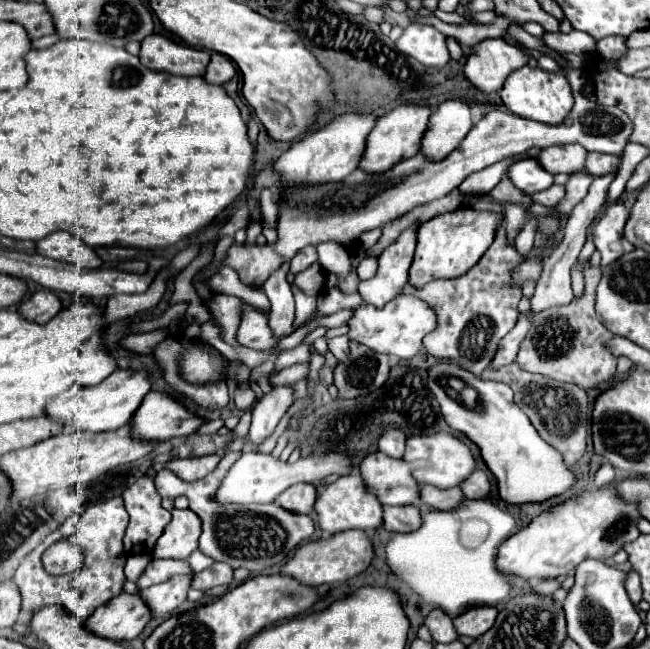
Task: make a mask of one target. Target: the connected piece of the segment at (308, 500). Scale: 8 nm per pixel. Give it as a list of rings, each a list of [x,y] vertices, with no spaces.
[[[296,484],[296,486],[290,486],[288,490],[284,490],[274,500],[274,504],[282,506],[282,508],[286,508],[290,512],[296,512],[296,514],[312,514],[316,498],[318,498],[316,486],[312,486],[312,484]]]

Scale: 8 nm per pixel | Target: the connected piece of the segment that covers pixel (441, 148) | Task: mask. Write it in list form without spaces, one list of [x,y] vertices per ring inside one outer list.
[[[446,100],[430,116],[420,142],[420,154],[430,162],[442,162],[464,140],[472,128],[470,106],[462,100]]]

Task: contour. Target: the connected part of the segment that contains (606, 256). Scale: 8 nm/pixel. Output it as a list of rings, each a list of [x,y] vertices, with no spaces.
[[[610,204],[600,222],[594,228],[594,244],[602,254],[602,266],[610,266],[622,254],[634,250],[634,246],[624,238],[624,224],[628,220],[628,210],[624,204]]]

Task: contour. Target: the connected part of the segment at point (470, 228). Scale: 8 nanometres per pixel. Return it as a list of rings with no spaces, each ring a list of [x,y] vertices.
[[[458,208],[454,212],[440,214],[418,228],[418,244],[414,252],[414,262],[410,266],[410,280],[408,284],[412,288],[422,288],[428,284],[432,278],[454,278],[460,274],[466,274],[478,258],[486,252],[486,248],[494,240],[496,226],[500,224],[498,214],[488,214],[488,212],[474,212],[468,208]]]

